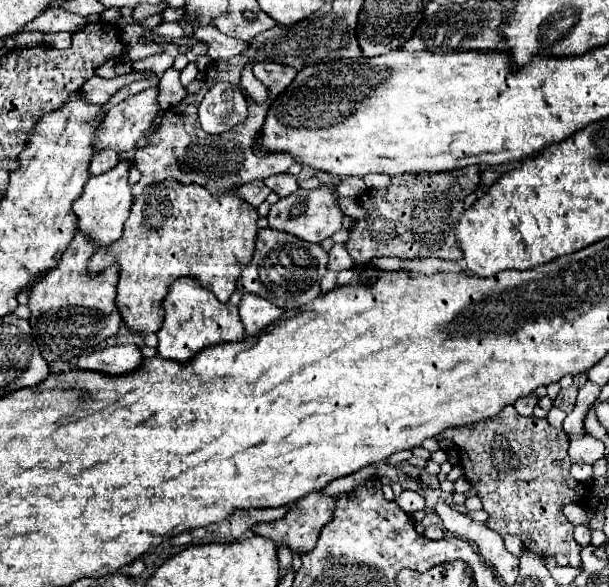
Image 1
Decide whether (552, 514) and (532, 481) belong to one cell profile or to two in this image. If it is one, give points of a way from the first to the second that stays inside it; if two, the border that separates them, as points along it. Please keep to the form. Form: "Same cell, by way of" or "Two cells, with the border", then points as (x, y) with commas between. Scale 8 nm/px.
Same cell, by way of (551, 493)

